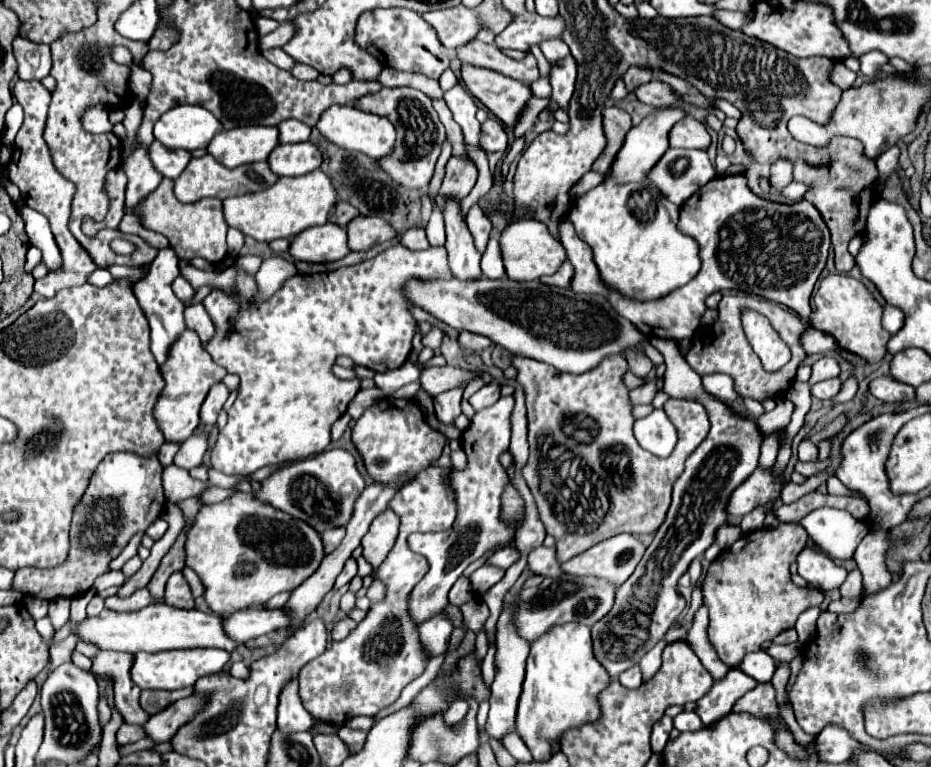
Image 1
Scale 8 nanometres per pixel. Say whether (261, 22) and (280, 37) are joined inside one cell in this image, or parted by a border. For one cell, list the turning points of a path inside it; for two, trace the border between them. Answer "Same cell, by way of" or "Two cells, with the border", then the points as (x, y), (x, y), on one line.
Two cells, with the border (259, 39), (268, 35), (268, 33), (272, 33), (272, 31), (278, 29), (279, 24)

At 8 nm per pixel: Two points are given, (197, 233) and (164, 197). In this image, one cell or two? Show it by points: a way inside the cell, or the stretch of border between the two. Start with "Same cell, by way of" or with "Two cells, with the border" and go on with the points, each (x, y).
Same cell, by way of (184, 214)

